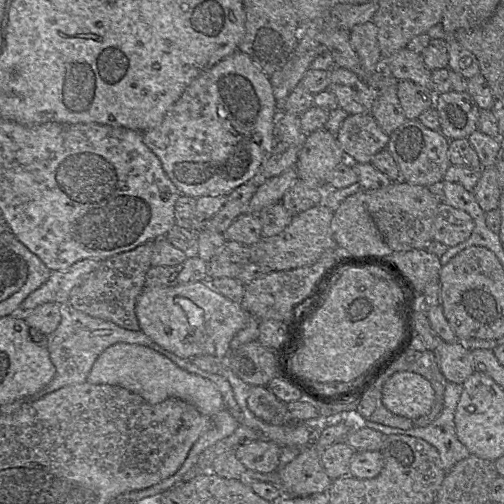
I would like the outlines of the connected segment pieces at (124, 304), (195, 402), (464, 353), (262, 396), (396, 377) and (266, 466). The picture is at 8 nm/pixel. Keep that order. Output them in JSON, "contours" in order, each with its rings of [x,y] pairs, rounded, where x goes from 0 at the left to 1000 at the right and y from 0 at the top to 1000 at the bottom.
{"contours":[[[[292,480],[264,496],[232,504],[200,520],[137,589],[137,603],[151,615],[181,629],[216,637],[258,657],[278,657],[268,611],[270,597],[288,571],[288,550],[300,530],[300,504],[306,480]]],[[[232,681],[212,690],[188,716],[171,758],[244,768],[300,804],[351,790],[381,802],[399,821],[413,827],[425,827],[446,812],[440,782],[425,758],[375,740],[321,702],[278,685]]],[[[879,679],[859,698],[885,756],[919,762],[938,742],[935,694],[925,690],[923,681]]],[[[498,766],[490,792],[494,813],[514,831],[542,843],[587,843],[603,839],[583,829],[530,766]]],[[[812,736],[780,742],[758,772],[758,800],[780,821],[829,831],[849,821],[863,778],[839,746]]],[[[508,873],[466,893],[470,911],[494,933],[544,937],[558,927],[560,889],[536,873]]]]}

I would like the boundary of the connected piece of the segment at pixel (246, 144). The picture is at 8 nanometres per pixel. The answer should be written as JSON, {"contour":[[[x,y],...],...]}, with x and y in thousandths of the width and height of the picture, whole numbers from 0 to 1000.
{"contour":[[[470,99],[387,155],[317,248],[280,268],[286,286],[315,313],[327,345],[361,387],[389,395],[450,389],[482,365],[516,359],[518,331],[546,288],[550,234],[550,200],[536,155],[490,107]]]}

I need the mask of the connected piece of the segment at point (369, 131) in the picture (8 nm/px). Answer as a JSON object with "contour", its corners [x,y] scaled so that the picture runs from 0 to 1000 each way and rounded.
{"contour":[[[704,226],[681,240],[667,276],[687,317],[734,325],[746,304],[766,296],[770,272],[738,226]]]}

